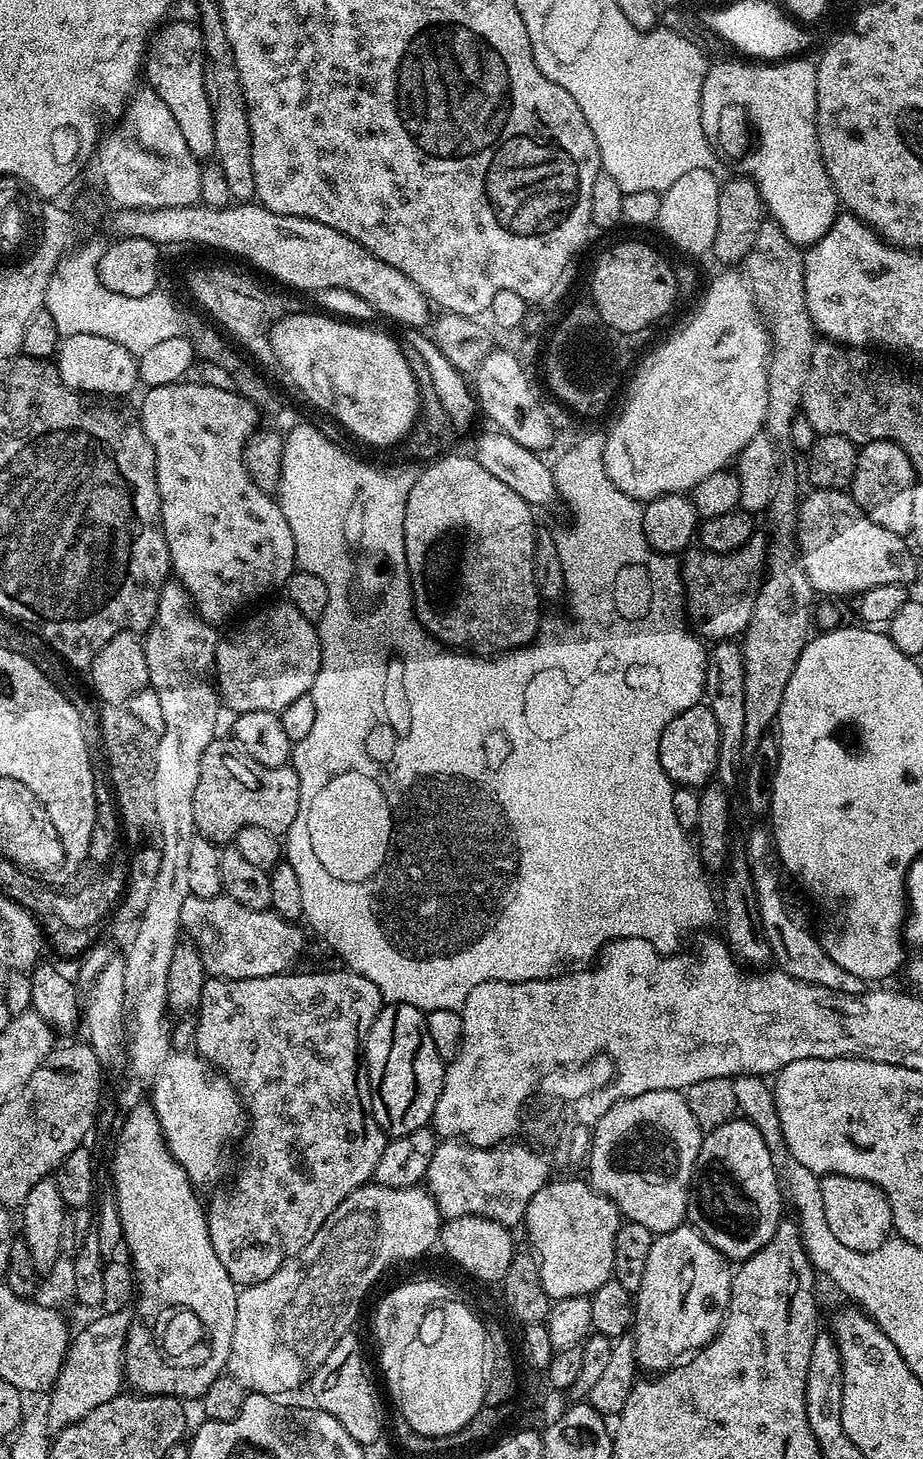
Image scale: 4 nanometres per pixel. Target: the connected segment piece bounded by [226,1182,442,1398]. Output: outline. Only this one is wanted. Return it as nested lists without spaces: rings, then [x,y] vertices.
[[[369,1182],[362,1188],[355,1188],[349,1196],[341,1202],[336,1209],[322,1222],[318,1234],[310,1238],[310,1242],[296,1256],[291,1256],[270,1278],[266,1278],[257,1284],[250,1284],[241,1287],[238,1292],[238,1310],[234,1318],[234,1334],[230,1342],[230,1354],[228,1355],[227,1375],[238,1378],[242,1386],[248,1389],[249,1393],[261,1392],[264,1396],[273,1398],[283,1397],[283,1392],[292,1392],[295,1388],[300,1388],[311,1381],[316,1373],[316,1367],[324,1361],[326,1354],[334,1350],[338,1338],[349,1335],[353,1331],[352,1323],[356,1320],[356,1315],[360,1312],[360,1303],[364,1300],[364,1295],[372,1288],[372,1283],[391,1266],[395,1260],[412,1260],[415,1256],[420,1256],[431,1244],[437,1243],[440,1229],[442,1227],[442,1217],[434,1198],[423,1187],[414,1188],[383,1188],[380,1184]]]

